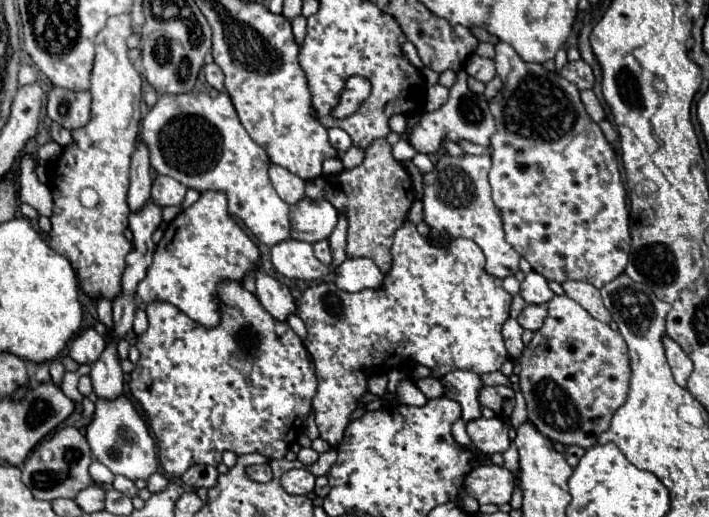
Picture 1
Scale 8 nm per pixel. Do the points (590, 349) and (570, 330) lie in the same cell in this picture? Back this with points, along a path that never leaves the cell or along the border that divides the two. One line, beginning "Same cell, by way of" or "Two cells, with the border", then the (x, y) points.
Same cell, by way of (590, 344)

